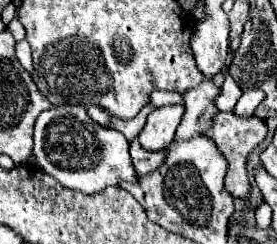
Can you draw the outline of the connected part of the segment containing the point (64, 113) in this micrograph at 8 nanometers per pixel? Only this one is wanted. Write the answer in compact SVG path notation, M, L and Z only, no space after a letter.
M66 104L42 112L34 126L32 154L42 172L50 174L62 186L84 194L102 192L106 186L118 186L120 180L136 182L128 140L116 130L94 124L82 106Z

